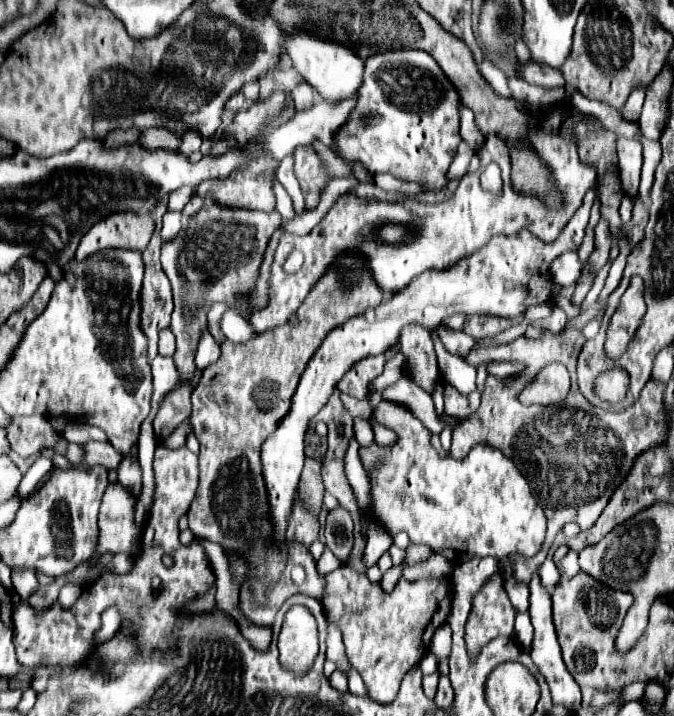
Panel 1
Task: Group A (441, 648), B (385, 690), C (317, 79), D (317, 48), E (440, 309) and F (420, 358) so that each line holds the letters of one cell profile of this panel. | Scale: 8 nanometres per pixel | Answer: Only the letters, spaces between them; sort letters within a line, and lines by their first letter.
A
B
C D
E
F

